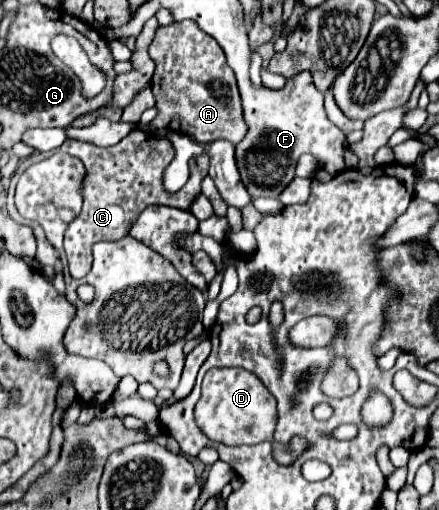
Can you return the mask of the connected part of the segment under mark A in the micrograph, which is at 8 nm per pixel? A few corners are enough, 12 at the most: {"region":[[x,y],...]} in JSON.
{"region":[[194,21],[158,27],[154,127],[246,137],[236,79]]}

